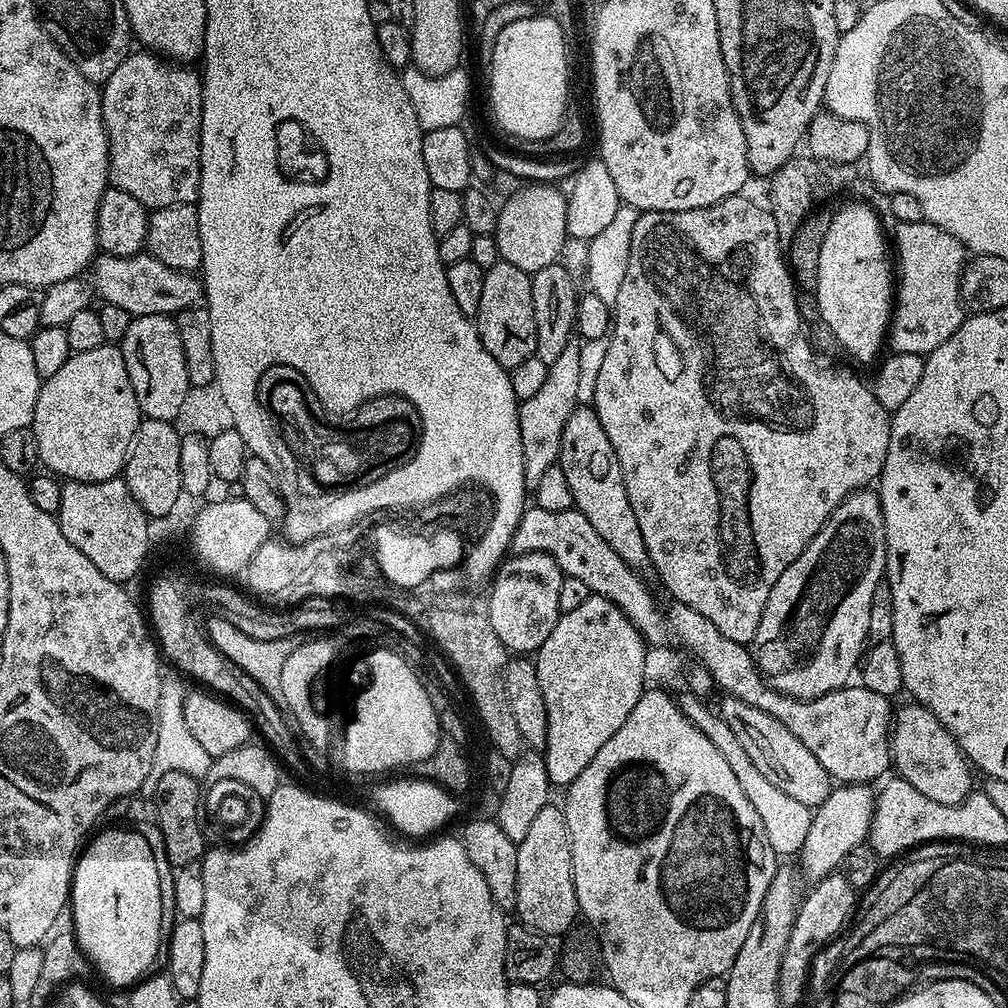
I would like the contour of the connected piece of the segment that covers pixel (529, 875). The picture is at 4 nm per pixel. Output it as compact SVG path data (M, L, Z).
M549 802L534 818L526 838L516 845L518 854L518 894L514 909L519 923L525 928L532 928L543 936L556 938L556 935L567 933L578 920L574 874L572 873L572 855L570 838L564 817L563 807Z

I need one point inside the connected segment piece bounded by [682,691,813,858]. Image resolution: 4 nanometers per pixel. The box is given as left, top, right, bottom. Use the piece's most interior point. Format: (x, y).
(786, 821)

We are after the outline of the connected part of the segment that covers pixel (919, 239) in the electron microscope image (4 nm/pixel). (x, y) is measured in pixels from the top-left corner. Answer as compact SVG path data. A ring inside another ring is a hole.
M929 220L902 222L897 226L894 239L894 252L900 255L898 283L894 288L894 307L890 317L890 348L892 352L905 352L927 357L929 352L938 350L954 330L966 319L966 305L962 299L962 281L966 263L966 249L954 234L946 234Z

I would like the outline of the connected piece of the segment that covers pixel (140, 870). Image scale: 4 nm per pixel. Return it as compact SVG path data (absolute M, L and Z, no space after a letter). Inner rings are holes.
M124 826L109 828L112 828L109 832L97 831L79 853L72 873L70 916L72 912L76 941L91 967L93 964L110 983L124 990L137 983L154 965L161 933L161 891L150 842L137 830L127 832Z

